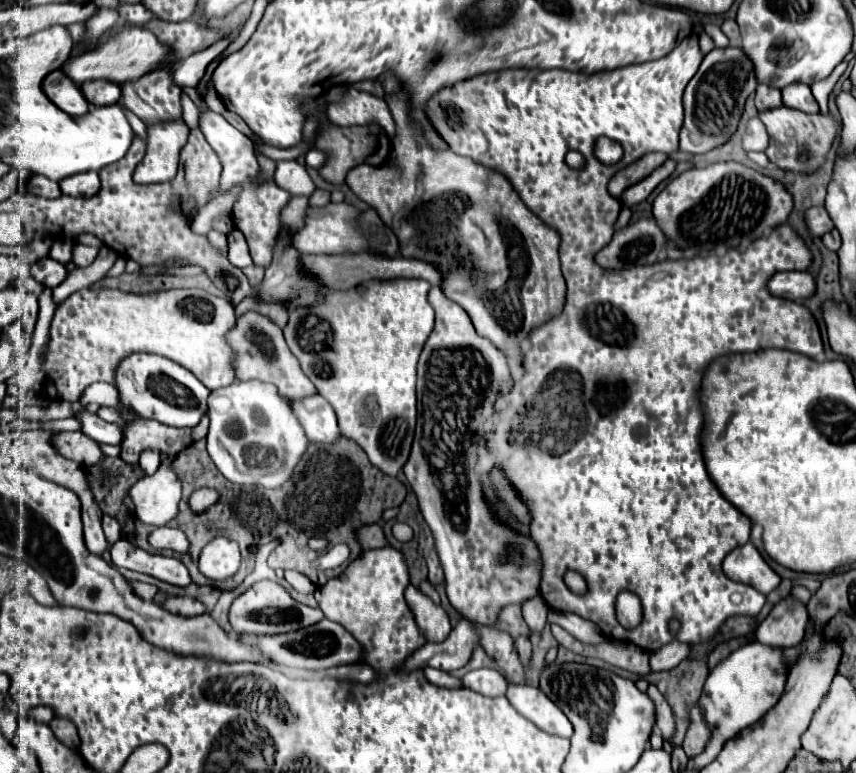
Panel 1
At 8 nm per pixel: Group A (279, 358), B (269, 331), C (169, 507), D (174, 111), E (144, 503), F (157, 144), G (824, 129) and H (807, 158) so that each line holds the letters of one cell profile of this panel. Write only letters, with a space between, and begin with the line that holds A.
A B
C E
D
F
G H

